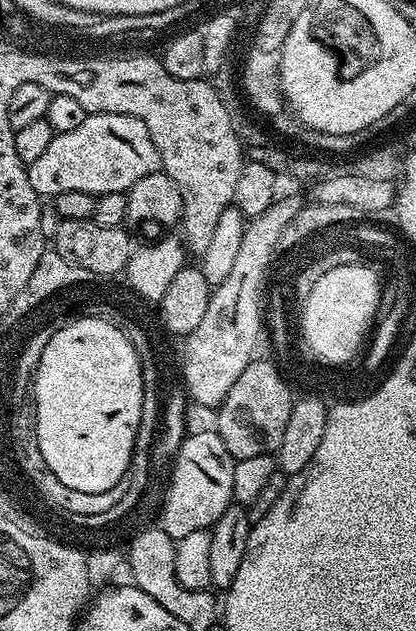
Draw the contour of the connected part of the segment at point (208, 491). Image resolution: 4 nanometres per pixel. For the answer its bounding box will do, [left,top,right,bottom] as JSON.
[162,428,236,539]

